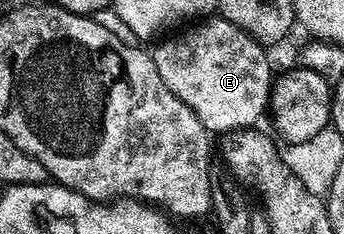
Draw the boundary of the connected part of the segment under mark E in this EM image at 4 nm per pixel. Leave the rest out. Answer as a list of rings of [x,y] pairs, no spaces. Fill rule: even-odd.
[[[204,18],[180,31],[165,35],[159,41],[161,44],[151,49],[154,66],[158,66],[162,82],[166,82],[173,94],[182,98],[182,102],[186,102],[186,106],[196,112],[197,118],[209,133],[226,134],[238,128],[253,127],[257,123],[255,120],[263,112],[265,115],[274,79],[270,62],[266,62],[265,45],[259,44],[253,36],[223,18]]]

